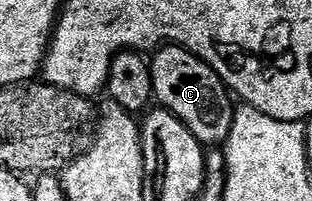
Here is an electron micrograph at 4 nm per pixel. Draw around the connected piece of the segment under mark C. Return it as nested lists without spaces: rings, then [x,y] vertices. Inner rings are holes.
[[[162,46],[152,56],[150,75],[153,78],[153,93],[156,102],[164,110],[179,117],[179,121],[183,121],[183,125],[191,129],[191,133],[199,142],[203,145],[225,143],[231,133],[235,103],[225,82],[200,57],[191,54],[183,47]]]

